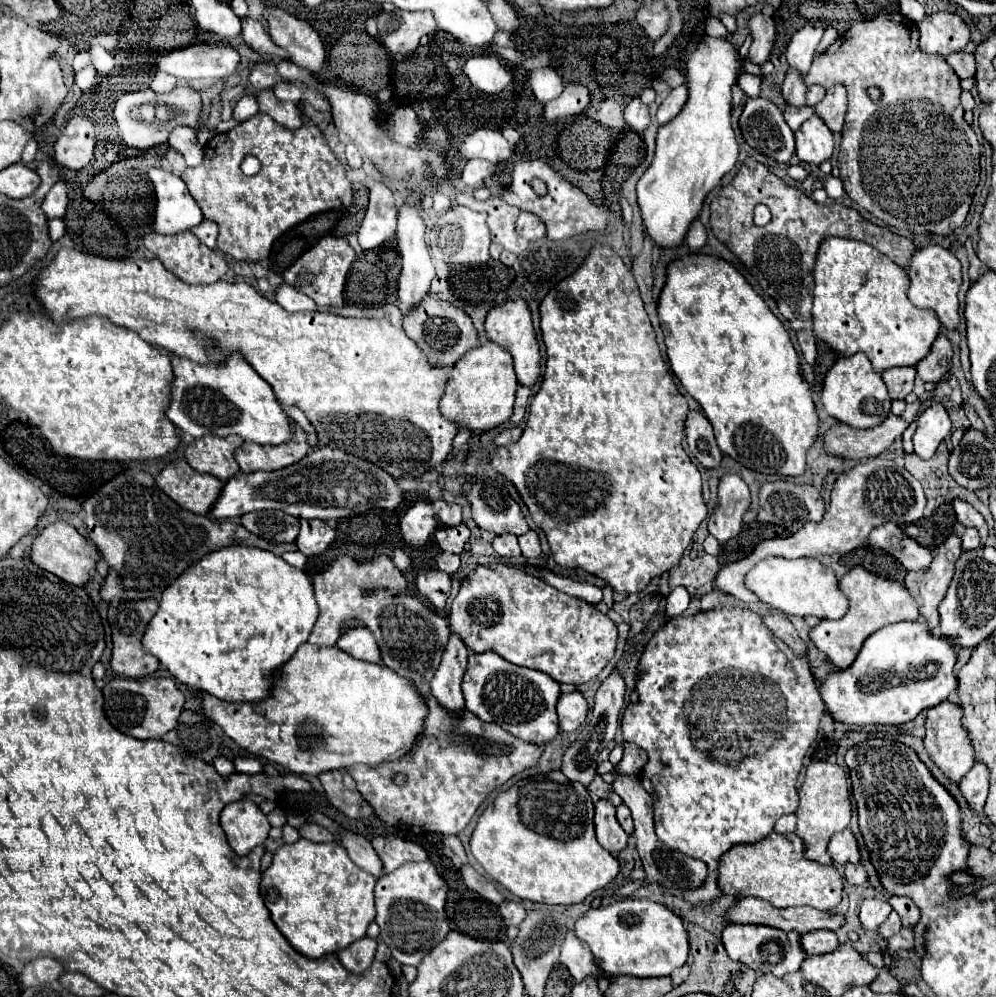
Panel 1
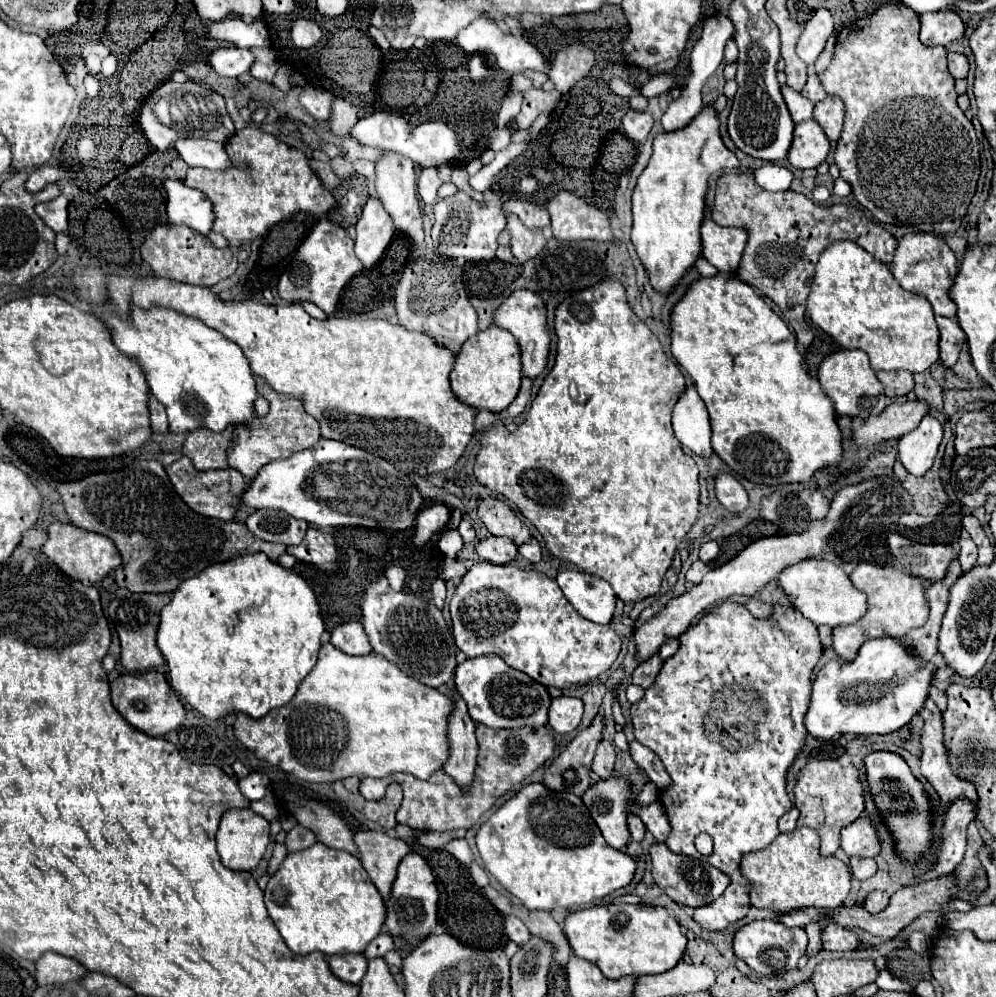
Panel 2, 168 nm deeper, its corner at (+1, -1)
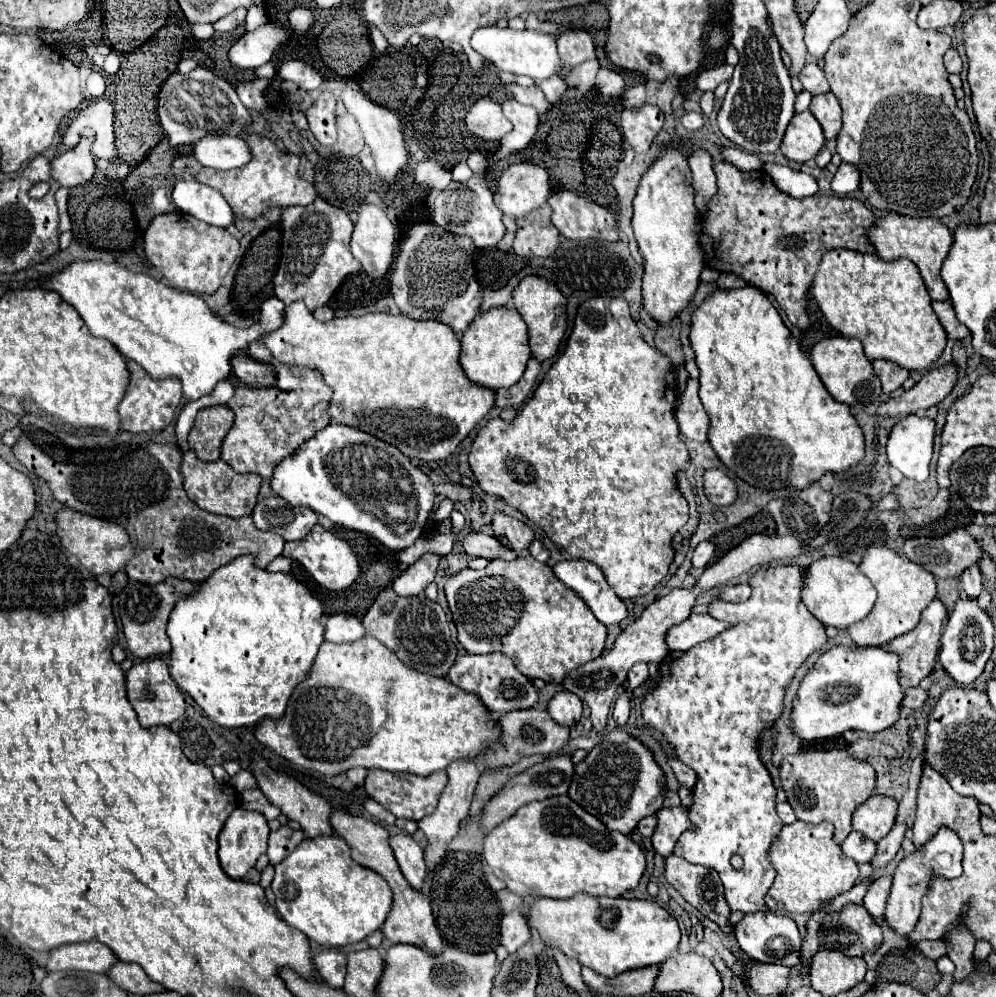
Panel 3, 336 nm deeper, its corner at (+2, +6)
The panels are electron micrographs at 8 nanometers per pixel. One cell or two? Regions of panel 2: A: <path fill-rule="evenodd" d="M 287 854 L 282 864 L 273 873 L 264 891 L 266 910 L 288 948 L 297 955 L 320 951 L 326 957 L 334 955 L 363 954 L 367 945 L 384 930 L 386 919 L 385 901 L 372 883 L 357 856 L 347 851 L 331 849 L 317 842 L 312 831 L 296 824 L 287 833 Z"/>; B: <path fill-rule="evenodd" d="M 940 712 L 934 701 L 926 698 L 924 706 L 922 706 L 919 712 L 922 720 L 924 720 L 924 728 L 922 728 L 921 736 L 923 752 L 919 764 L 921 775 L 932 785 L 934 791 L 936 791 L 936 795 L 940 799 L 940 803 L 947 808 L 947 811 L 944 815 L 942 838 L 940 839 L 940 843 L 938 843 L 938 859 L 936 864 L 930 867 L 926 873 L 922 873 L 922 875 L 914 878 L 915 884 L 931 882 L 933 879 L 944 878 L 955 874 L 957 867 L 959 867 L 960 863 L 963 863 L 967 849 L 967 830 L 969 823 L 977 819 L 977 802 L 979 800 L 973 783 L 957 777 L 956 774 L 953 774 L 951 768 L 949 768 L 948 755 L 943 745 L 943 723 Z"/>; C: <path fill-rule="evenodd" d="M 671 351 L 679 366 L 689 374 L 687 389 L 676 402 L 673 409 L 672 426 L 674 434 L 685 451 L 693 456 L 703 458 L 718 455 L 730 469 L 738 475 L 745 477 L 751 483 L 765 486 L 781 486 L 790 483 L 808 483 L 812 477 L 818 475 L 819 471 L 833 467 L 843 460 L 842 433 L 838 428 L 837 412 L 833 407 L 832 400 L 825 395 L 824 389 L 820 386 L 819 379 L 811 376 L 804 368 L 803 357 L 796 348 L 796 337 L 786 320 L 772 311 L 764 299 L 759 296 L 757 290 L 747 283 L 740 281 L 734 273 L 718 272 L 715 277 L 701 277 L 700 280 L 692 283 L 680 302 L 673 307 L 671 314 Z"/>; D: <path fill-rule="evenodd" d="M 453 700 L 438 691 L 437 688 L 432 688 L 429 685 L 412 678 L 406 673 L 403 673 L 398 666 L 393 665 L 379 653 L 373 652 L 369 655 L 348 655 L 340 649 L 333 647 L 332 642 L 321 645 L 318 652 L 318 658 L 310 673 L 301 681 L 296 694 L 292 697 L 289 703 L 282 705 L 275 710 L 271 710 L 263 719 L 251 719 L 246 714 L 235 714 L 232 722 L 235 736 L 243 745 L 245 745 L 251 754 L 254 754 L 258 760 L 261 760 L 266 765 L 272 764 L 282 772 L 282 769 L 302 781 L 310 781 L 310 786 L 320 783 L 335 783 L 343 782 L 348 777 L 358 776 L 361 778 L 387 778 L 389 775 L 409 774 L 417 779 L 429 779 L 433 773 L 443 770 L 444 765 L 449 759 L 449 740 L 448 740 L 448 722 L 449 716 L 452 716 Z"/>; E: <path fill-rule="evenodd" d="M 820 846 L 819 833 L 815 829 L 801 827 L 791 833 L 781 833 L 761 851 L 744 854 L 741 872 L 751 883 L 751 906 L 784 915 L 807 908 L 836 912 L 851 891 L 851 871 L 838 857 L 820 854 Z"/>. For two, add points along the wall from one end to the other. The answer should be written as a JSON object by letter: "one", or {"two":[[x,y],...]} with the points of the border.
{"A":{"two":[[317,842],[302,850],[287,853]]},"B":{"two":[[976,804],[961,797],[953,801],[947,808]]},"C":{"two":[[689,383],[695,388],[705,404],[711,431],[710,446],[713,453]]},"D":"one","E":"one"}

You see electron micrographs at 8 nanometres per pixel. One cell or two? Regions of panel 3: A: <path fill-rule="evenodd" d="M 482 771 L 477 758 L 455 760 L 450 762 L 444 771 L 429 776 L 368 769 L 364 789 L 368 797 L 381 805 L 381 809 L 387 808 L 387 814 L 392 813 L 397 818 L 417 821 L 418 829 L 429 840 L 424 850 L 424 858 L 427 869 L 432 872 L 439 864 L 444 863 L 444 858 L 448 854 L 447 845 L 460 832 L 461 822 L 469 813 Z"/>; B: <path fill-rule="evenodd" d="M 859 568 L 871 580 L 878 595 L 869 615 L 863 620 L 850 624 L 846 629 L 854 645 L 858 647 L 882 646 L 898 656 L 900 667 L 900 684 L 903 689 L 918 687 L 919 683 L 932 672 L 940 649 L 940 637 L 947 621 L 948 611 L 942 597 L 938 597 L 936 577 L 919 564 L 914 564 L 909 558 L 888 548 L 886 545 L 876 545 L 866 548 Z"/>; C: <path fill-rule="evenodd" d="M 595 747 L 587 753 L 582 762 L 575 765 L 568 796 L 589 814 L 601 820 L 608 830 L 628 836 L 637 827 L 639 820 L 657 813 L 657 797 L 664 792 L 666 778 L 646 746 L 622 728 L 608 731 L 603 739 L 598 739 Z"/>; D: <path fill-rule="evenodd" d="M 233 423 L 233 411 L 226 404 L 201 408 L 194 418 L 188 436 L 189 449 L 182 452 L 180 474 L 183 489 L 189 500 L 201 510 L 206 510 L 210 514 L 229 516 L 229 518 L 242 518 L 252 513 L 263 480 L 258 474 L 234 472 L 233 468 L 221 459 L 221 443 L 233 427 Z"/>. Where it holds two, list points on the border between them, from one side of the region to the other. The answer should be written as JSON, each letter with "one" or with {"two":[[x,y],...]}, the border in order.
{"A":{"two":[[445,769],[447,782],[439,795],[436,807],[417,821]]},"B":{"two":[[937,597],[921,612],[918,622],[911,629],[897,635],[886,646]]},"C":"one","D":{"two":[[189,449],[204,461],[220,459]]}}

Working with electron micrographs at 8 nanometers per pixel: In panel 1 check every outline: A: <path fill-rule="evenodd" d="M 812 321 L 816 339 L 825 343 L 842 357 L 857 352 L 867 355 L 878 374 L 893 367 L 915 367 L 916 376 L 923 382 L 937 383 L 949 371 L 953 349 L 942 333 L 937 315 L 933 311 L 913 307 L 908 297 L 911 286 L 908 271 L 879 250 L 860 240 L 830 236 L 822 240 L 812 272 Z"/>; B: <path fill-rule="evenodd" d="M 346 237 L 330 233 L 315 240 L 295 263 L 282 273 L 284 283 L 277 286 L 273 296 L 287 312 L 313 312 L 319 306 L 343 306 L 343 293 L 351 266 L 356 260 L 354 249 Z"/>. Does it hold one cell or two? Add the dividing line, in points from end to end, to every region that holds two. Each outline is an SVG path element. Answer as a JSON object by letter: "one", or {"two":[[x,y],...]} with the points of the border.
{"A":{"two":[[939,334],[932,342],[929,351],[915,366]]},"B":{"two":[[284,283],[286,282],[304,292],[318,306]]}}

